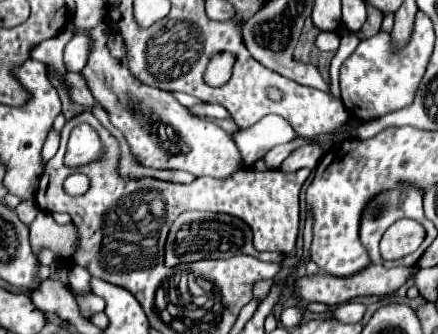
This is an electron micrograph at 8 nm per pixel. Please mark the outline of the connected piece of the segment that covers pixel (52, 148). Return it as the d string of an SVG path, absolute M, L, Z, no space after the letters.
M52 130L52 136L48 136L48 140L46 140L44 148L42 148L42 162L44 162L44 164L56 154L56 150L58 150L58 142L60 142L60 134L56 134L56 132Z

